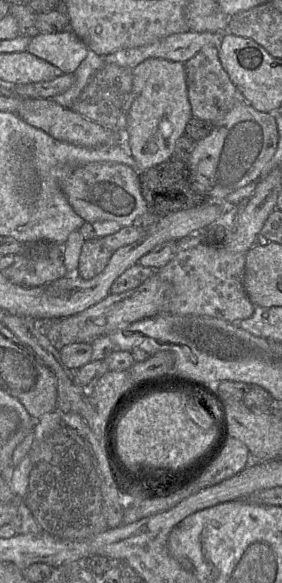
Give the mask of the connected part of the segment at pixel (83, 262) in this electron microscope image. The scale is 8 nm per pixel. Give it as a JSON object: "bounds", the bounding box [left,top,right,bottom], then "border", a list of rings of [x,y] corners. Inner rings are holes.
{"bounds":[79,238,113,280],"border":[[[101,238],[84,241],[79,257],[79,277],[88,280],[100,274],[109,263],[113,252]]]}

